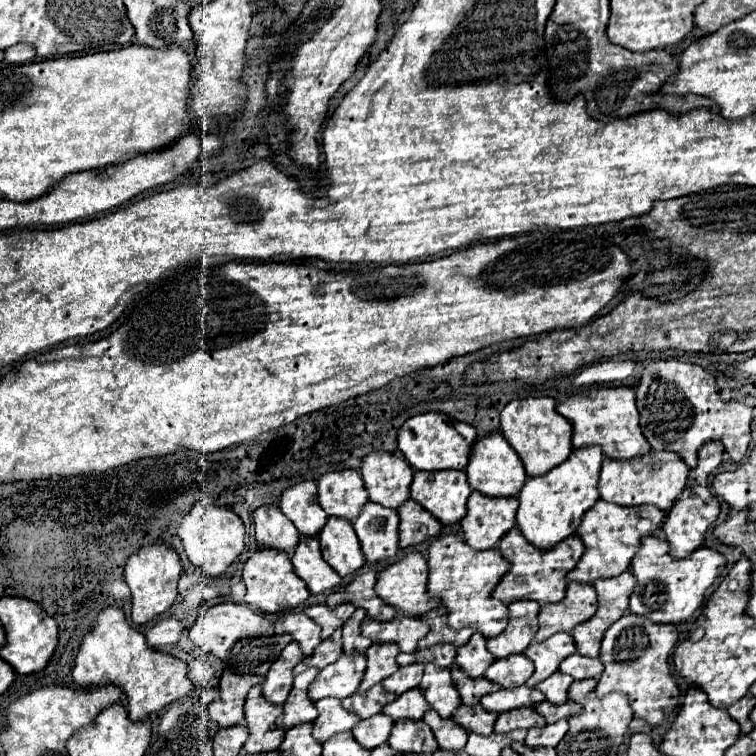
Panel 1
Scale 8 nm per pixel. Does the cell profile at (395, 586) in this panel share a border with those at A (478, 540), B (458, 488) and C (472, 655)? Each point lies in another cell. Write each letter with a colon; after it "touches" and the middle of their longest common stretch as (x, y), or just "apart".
A: apart
B: apart
C: apart

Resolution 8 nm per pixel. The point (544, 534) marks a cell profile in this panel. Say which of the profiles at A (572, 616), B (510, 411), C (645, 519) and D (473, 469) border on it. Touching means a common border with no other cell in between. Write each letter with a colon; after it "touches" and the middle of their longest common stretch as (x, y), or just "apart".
A: apart
B: touches (552, 468)
C: touches (585, 513)
D: touches (522, 486)

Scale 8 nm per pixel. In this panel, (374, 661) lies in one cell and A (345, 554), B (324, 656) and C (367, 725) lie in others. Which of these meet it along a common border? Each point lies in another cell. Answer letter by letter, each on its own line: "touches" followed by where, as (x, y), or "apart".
A: apart
B: apart
C: apart

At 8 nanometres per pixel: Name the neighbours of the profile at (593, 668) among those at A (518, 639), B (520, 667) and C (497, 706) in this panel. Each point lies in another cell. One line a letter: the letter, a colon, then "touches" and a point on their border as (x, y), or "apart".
A: apart
B: apart
C: apart

